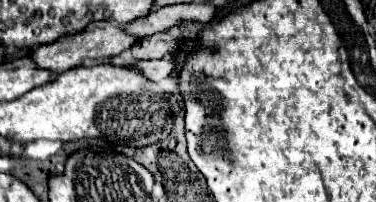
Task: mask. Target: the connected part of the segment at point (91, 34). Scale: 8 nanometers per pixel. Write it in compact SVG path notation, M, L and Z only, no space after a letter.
M96 22L96 24L90 24L84 32L76 34L76 36L64 36L64 40L58 40L56 44L46 44L46 46L36 48L32 56L36 58L36 64L40 64L40 68L48 68L48 70L60 74L70 68L90 64L94 60L106 60L106 58L118 56L118 54L130 50L140 40L142 40L140 36L128 34L122 26L116 26L112 22Z

